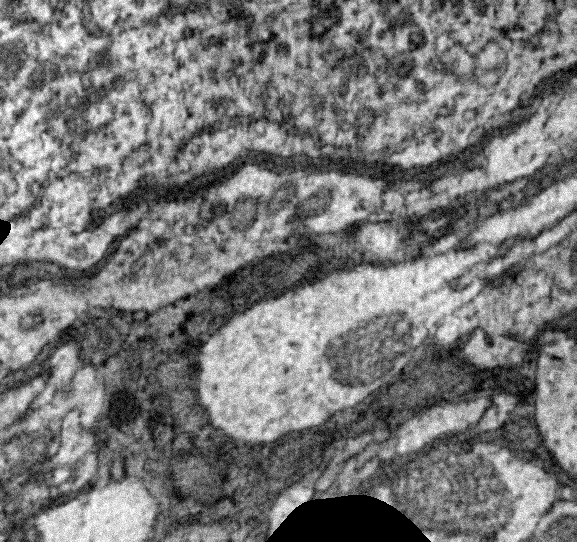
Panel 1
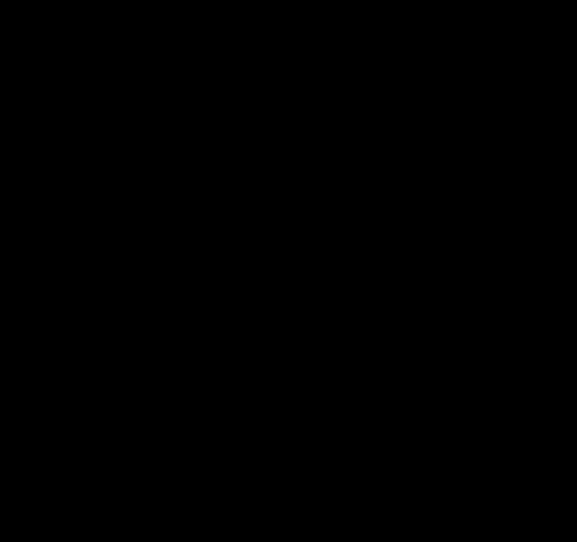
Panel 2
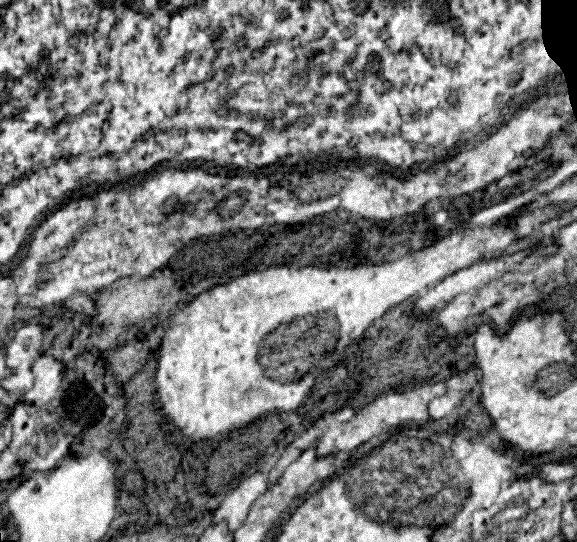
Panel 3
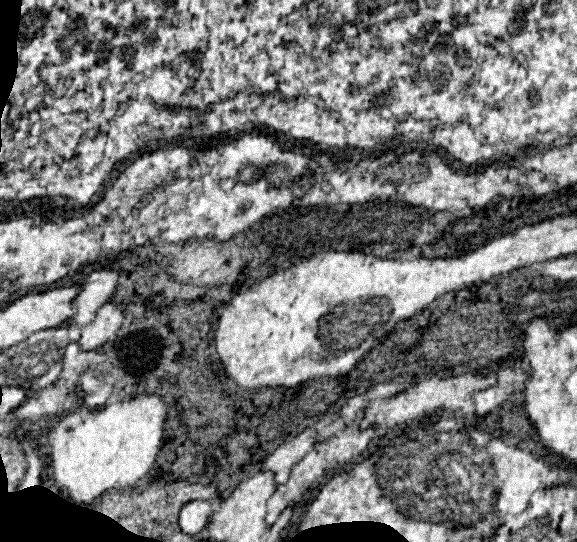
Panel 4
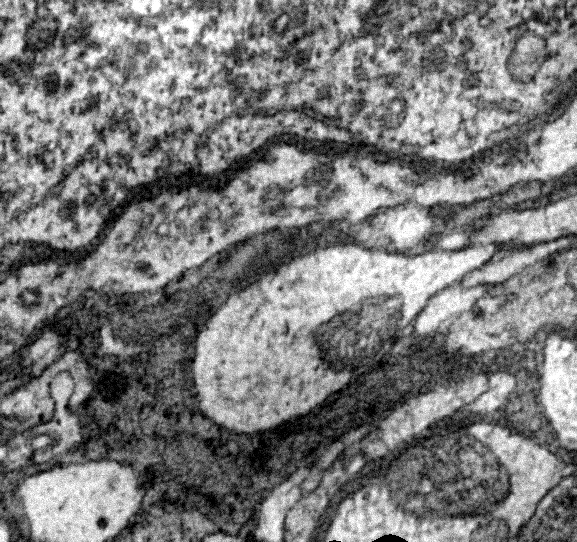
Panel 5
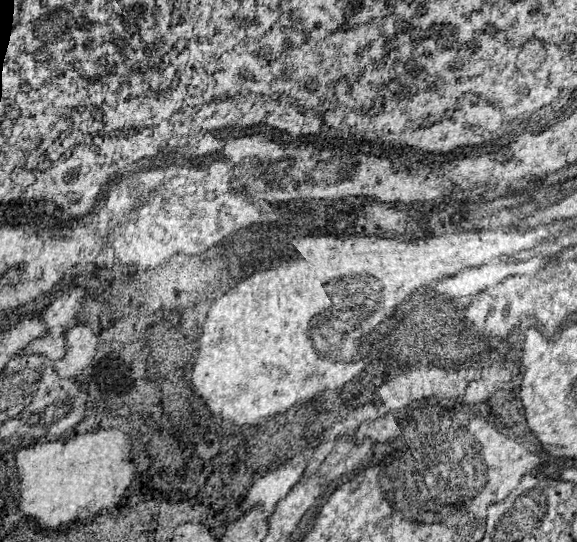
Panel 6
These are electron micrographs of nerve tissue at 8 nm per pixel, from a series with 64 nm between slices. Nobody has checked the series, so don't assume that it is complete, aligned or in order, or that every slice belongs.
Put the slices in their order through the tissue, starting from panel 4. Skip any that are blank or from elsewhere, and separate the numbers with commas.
4, 3, 6, 1, 5

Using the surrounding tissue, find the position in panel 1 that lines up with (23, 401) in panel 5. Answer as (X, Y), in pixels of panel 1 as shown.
(25, 436)

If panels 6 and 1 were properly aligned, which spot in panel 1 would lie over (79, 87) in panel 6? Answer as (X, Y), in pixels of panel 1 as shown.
(40, 125)

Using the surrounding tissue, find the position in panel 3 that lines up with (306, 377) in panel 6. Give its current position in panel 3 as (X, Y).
(251, 402)

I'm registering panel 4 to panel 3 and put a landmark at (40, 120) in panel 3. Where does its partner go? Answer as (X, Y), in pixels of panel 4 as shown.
(126, 69)

